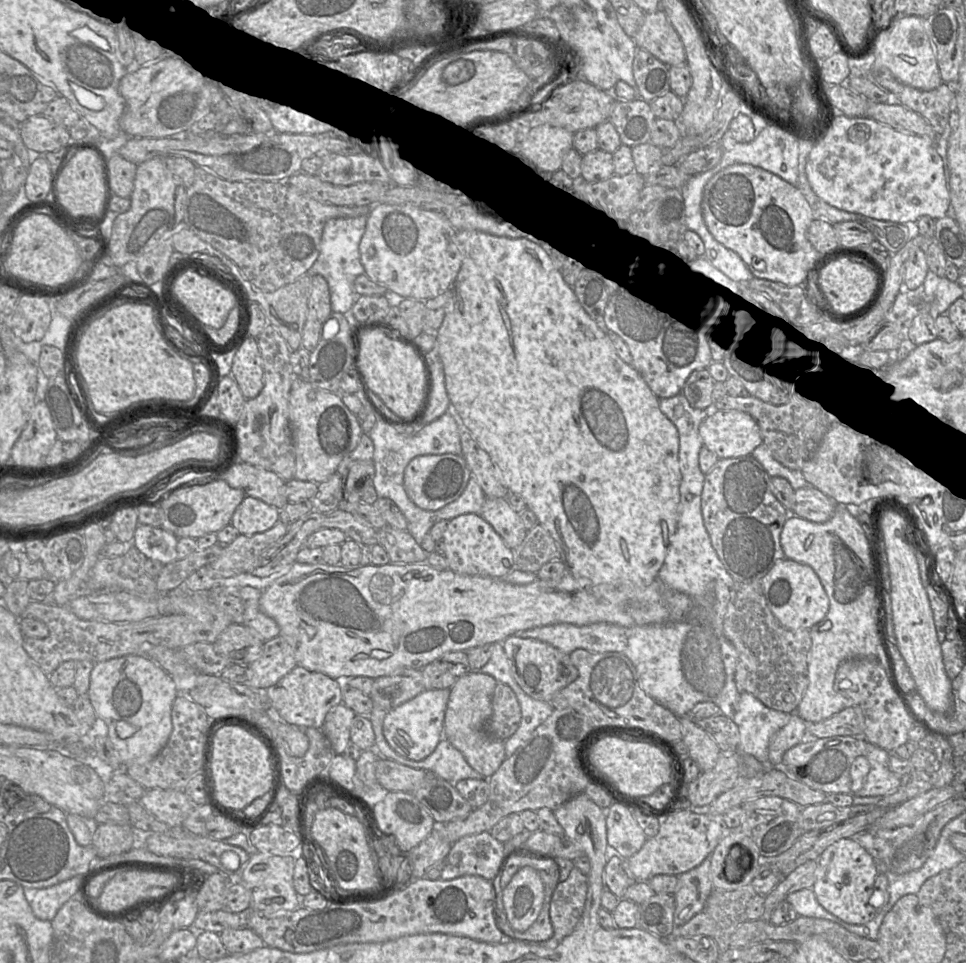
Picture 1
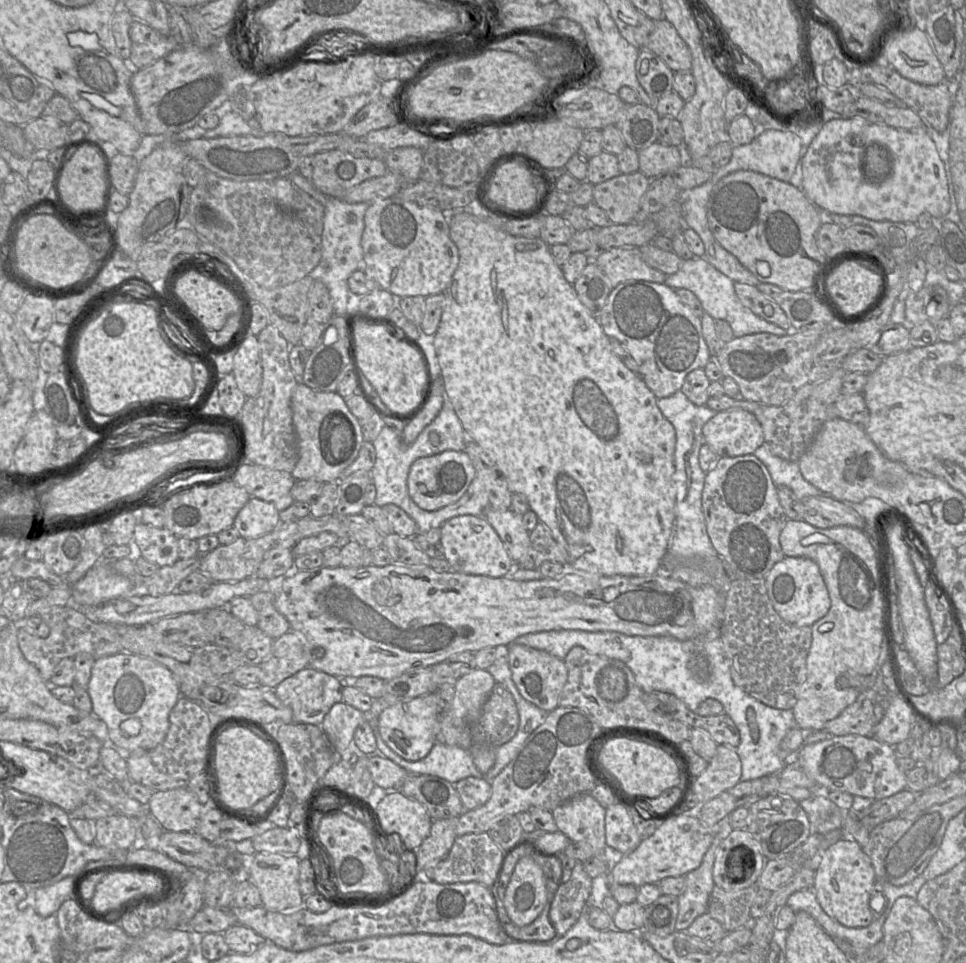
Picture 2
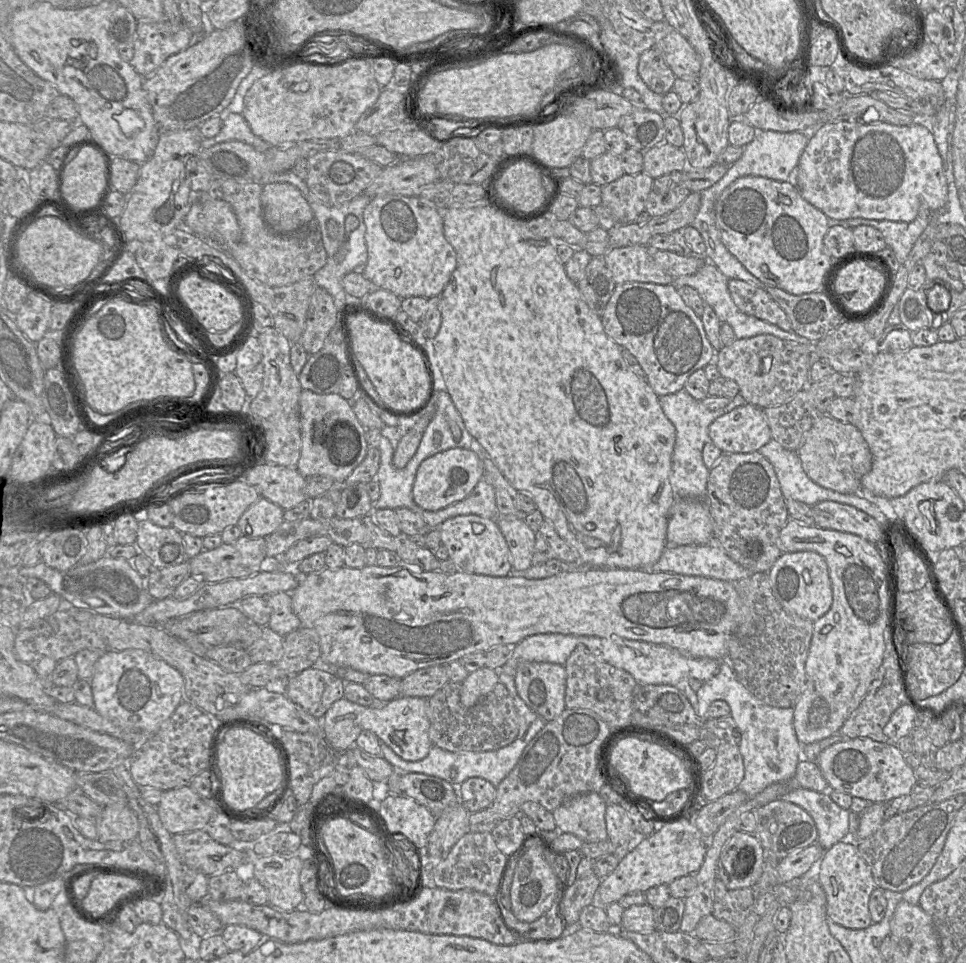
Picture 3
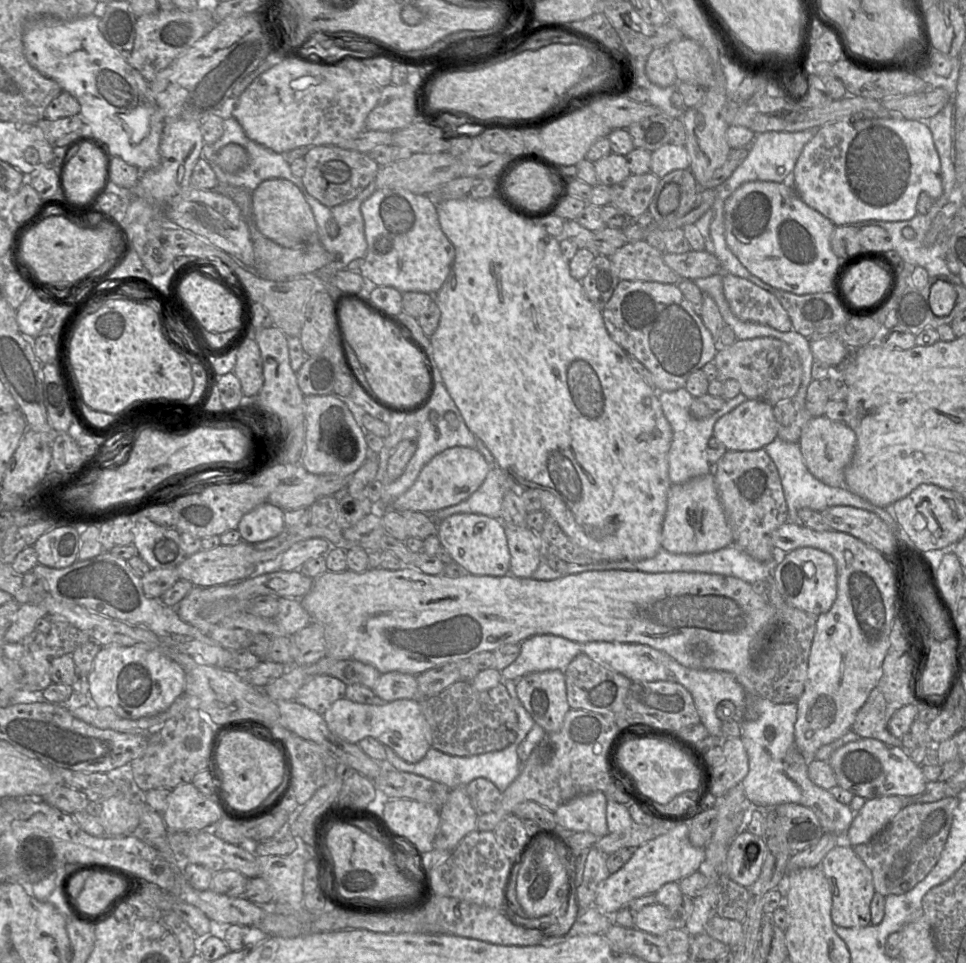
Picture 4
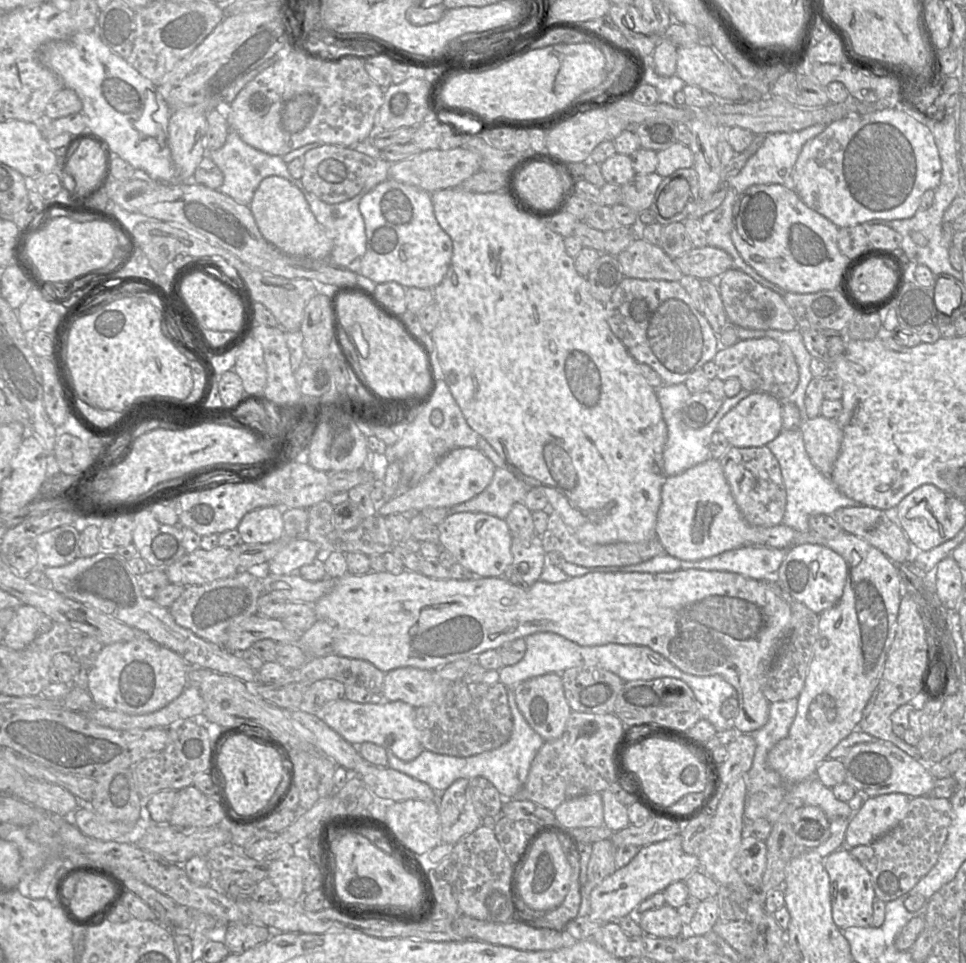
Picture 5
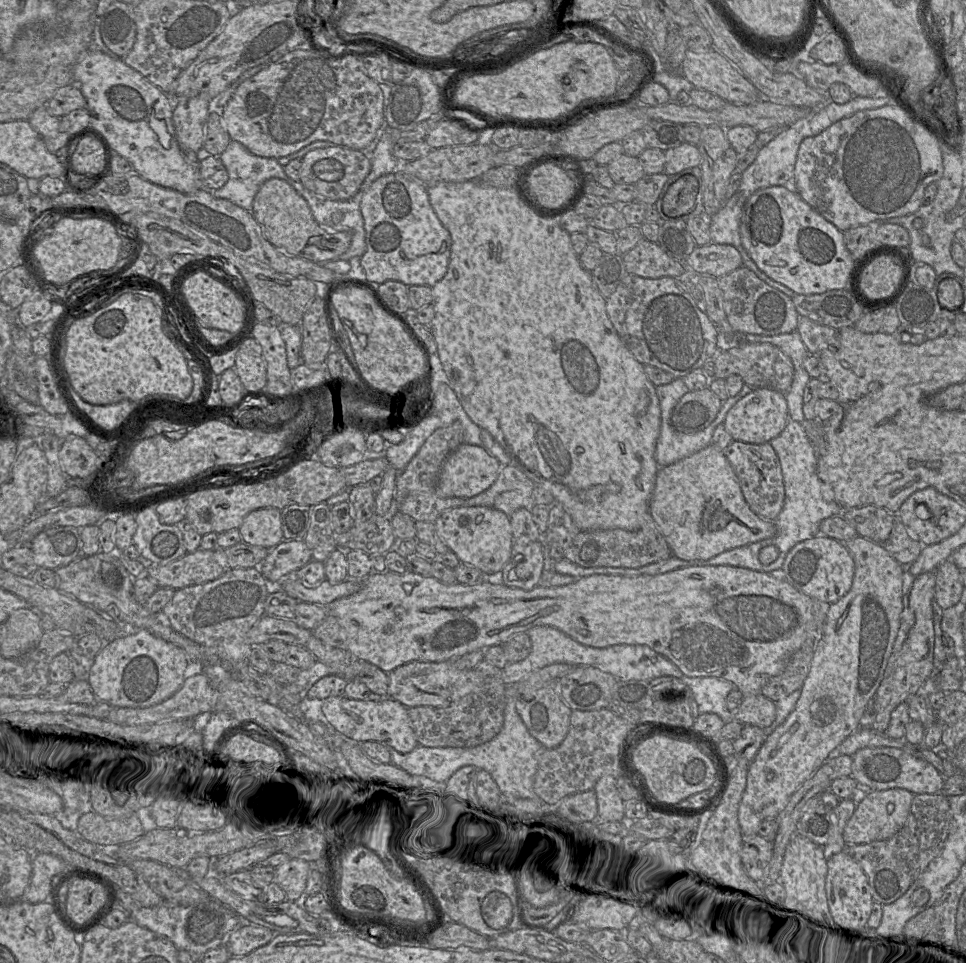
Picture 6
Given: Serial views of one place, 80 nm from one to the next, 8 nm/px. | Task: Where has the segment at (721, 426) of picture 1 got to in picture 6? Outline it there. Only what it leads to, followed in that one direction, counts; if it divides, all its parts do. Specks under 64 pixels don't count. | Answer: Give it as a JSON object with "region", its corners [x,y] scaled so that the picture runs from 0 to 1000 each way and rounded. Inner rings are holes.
{"region":[[[784,403],[767,413],[753,428],[748,441],[759,457],[776,461],[789,461],[804,454],[816,437],[817,430],[813,408],[797,403]]]}

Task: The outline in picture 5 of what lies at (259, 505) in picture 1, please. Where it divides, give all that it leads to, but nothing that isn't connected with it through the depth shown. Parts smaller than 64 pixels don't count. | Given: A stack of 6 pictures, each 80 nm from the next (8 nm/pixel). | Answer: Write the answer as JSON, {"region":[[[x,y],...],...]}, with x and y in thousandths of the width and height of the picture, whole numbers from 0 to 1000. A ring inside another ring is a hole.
{"region":[[[291,525],[265,528],[252,537],[245,550],[252,564],[286,562],[294,556],[293,528]]]}

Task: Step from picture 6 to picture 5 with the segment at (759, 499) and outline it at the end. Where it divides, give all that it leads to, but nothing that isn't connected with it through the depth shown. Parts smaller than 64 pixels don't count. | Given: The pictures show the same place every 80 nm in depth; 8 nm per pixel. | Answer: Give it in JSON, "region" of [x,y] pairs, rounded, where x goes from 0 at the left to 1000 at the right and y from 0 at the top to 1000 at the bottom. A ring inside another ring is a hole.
{"region":[[[793,462],[772,465],[757,463],[744,479],[761,522],[775,544],[800,547],[810,543],[814,529],[814,509],[806,481]]]}

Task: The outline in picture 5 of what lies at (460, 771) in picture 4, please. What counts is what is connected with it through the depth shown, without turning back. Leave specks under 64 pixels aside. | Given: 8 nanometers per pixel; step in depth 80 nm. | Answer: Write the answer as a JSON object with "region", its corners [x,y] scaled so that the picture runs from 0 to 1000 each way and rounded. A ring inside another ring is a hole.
{"region":[[[525,714],[525,719],[526,731],[531,747],[531,758],[527,768],[518,776],[486,786],[458,784],[438,779],[433,786],[423,791],[416,790],[405,779],[399,778],[402,796],[441,813],[452,823],[459,822],[473,809],[501,807],[512,816],[522,830],[534,828],[545,812],[550,792],[562,774],[563,767],[551,757],[537,738],[533,727],[532,714]]]}

